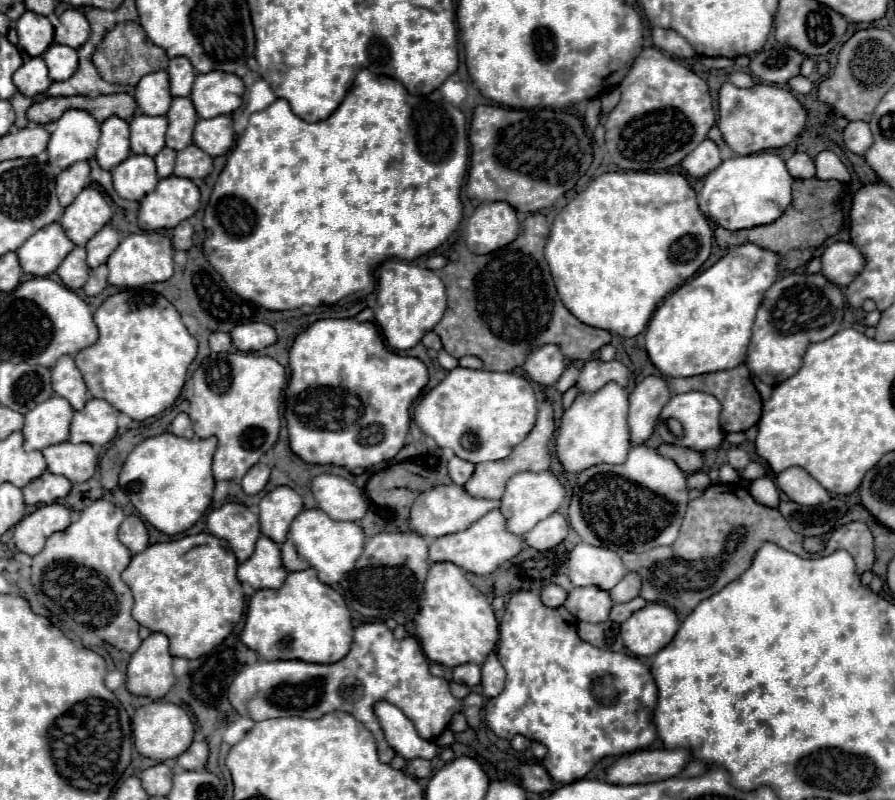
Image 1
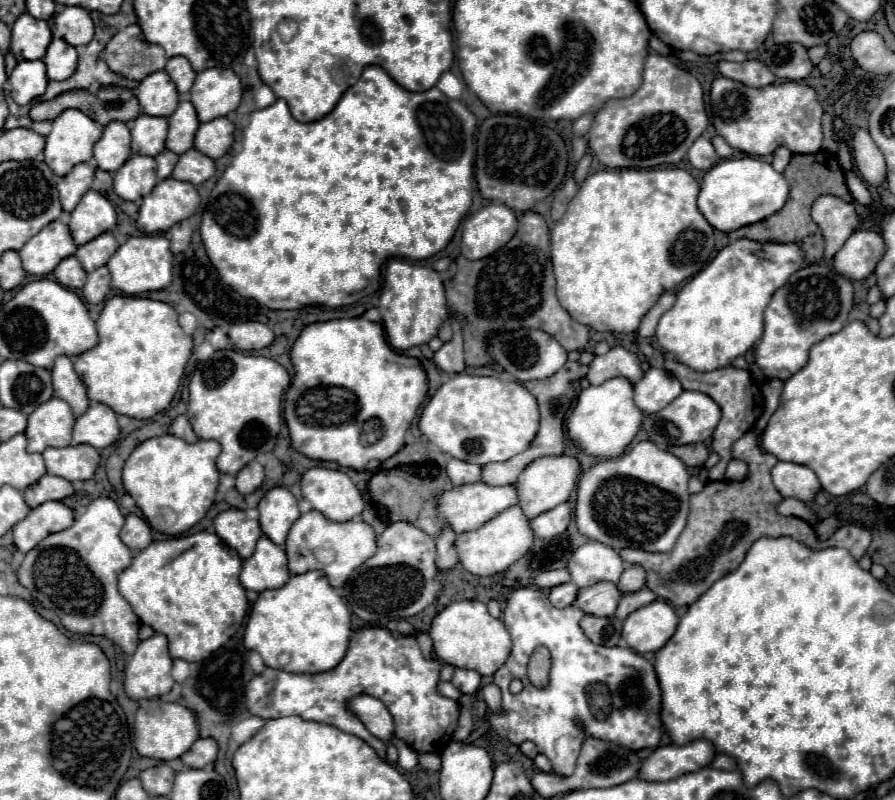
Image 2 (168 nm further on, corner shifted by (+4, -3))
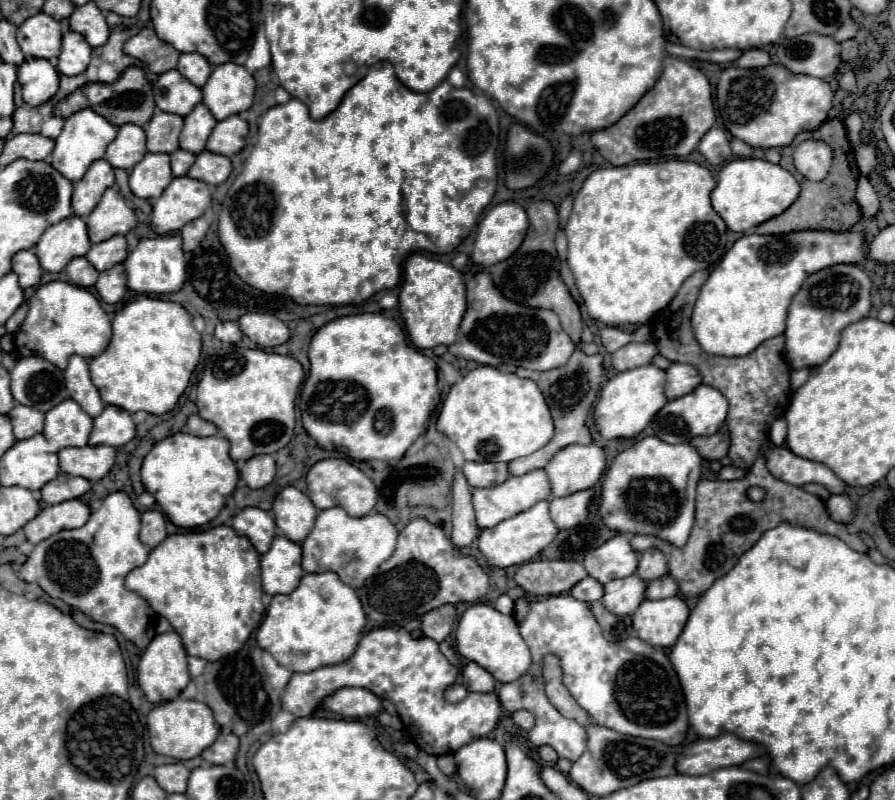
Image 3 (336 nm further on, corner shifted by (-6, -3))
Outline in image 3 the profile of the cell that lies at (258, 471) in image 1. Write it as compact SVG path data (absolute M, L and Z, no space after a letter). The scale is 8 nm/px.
M252 457L240 469L240 477L252 489L266 487L274 479L274 475L276 475L276 463L272 457Z

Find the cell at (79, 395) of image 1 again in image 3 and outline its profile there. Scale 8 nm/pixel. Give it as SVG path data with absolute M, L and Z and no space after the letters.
M78 355L70 357L70 363L64 371L64 377L66 377L66 389L68 389L70 397L74 401L78 401L78 405L90 417L98 417L98 413L102 413L102 409L104 409L104 403L98 395L98 389L90 381L88 361L84 357L78 357Z

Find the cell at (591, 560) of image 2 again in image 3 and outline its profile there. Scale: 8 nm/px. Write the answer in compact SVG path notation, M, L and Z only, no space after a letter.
M620 533L590 551L584 559L584 567L590 577L604 585L606 581L632 575L638 567L638 553L632 549L630 539Z

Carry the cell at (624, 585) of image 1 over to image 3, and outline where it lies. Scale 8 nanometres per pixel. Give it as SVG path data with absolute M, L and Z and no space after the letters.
M646 549L646 553L640 555L640 563L636 573L644 579L644 581L652 581L658 579L662 575L668 573L668 565L666 565L666 557L660 549Z

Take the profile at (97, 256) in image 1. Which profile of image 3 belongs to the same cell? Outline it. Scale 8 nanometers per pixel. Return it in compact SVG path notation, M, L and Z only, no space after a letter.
M116 235L112 239L106 239L102 243L96 243L86 253L86 259L98 271L106 271L106 269L114 267L116 263L122 263L126 257L128 257L128 243L126 243L124 235Z

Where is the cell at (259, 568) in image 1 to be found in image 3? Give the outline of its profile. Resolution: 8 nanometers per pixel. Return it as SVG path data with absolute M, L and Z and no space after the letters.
M276 537L268 553L264 553L260 559L262 589L268 595L292 593L304 575L300 561L302 547L286 537Z

